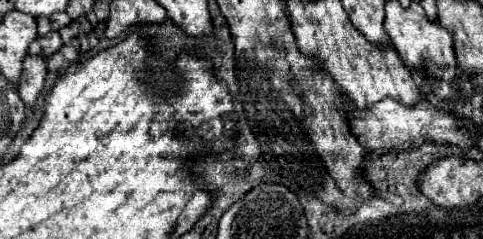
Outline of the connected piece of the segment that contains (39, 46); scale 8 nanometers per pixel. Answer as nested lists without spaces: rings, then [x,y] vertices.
[[[52,31],[46,37],[38,37],[36,43],[30,45],[30,55],[38,55],[38,57],[48,59],[56,51],[60,51],[60,47],[62,47],[62,39],[60,39],[60,35],[56,31]]]

